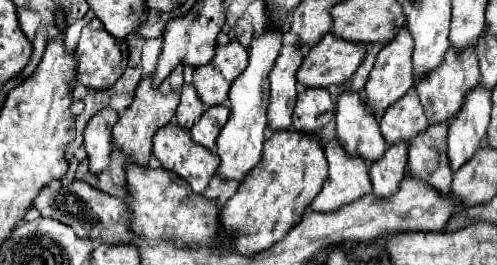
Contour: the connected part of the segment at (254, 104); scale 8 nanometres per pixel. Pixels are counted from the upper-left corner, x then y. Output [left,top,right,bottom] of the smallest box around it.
[216,26,282,182]

